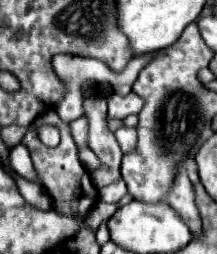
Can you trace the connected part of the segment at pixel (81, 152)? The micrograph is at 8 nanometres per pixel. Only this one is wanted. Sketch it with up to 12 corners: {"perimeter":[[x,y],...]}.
{"perimeter":[[86,146],[78,148],[78,158],[90,172],[100,164],[96,154]]}

